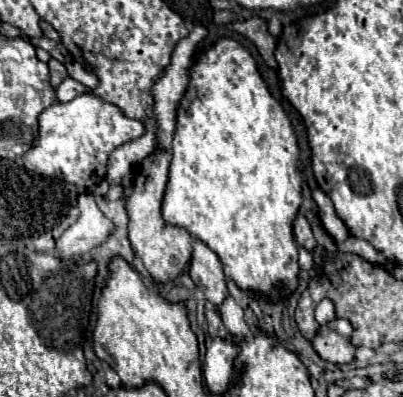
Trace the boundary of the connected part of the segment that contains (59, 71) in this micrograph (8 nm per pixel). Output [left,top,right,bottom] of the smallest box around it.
[48,59,68,89]

